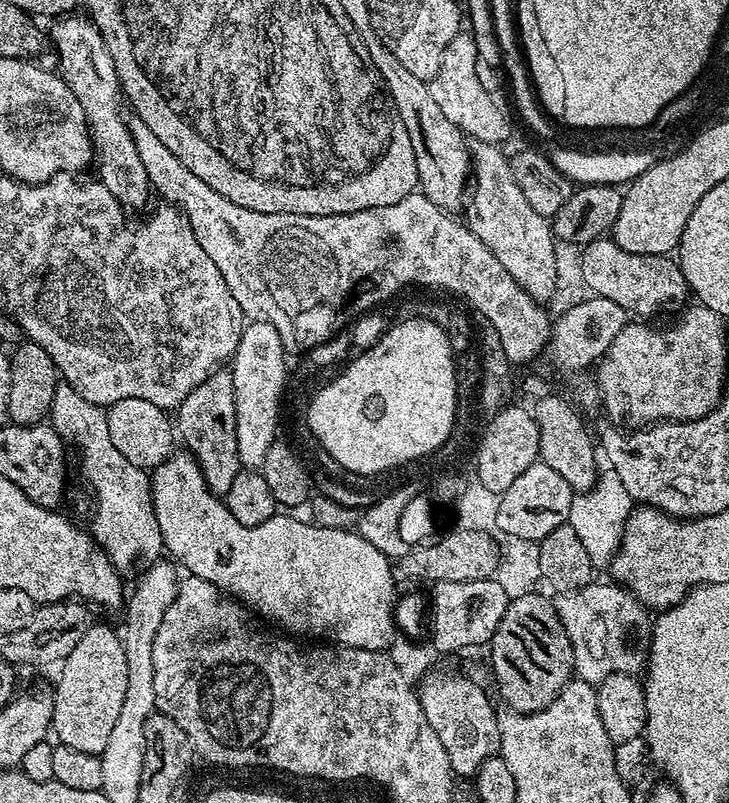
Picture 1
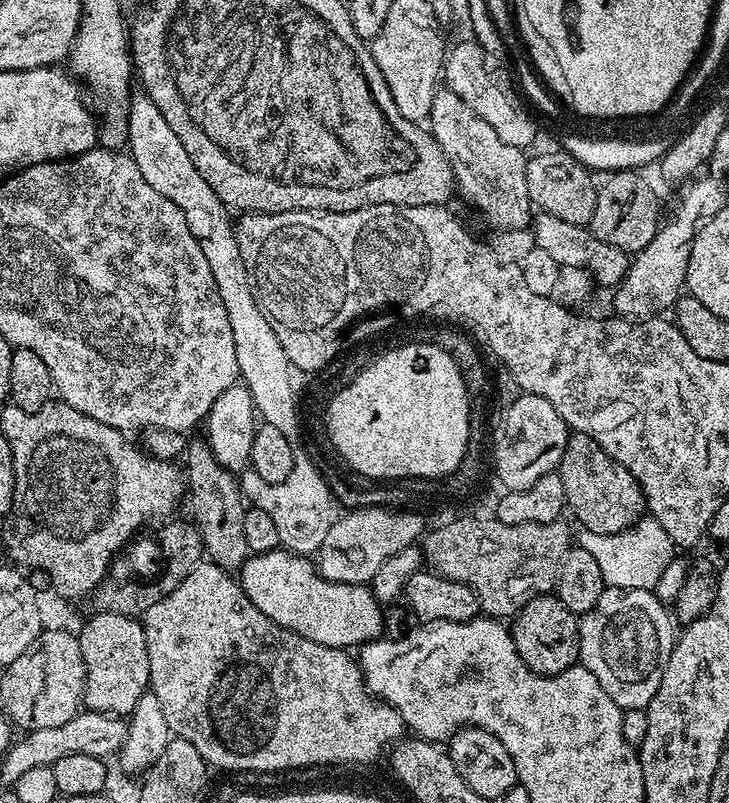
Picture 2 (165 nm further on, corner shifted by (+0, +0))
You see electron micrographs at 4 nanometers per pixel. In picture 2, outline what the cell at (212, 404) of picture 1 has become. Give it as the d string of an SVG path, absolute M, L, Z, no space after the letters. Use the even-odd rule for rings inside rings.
M200 438L187 445L182 462L186 469L186 492L189 497L192 495L191 519L200 529L200 543L207 559L225 570L239 569L249 555L242 526L246 501L241 496L239 479L215 460L210 445Z

